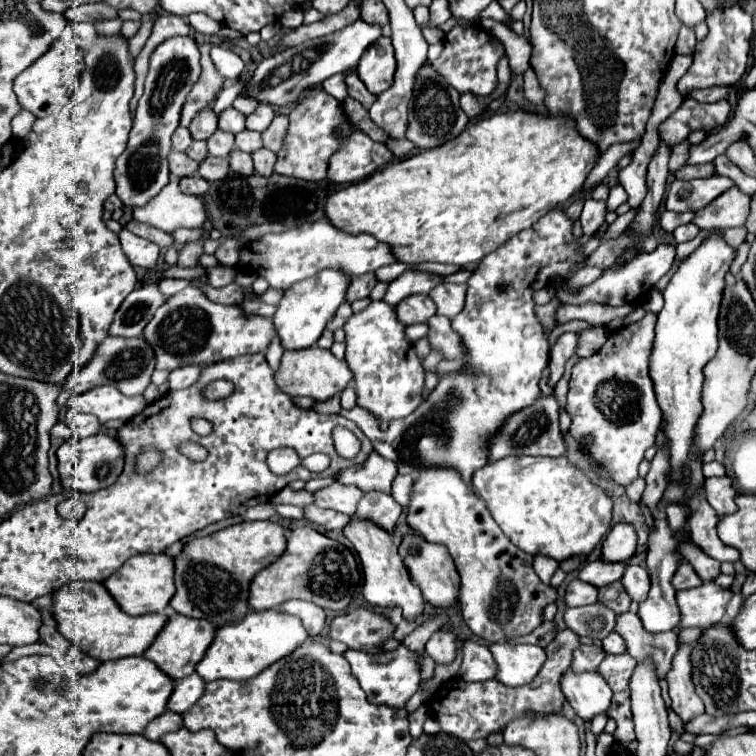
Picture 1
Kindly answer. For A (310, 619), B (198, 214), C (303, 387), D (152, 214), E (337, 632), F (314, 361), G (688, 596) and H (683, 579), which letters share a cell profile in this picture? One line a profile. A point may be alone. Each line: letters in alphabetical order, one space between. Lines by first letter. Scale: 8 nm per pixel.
A
B D
C F
E
G
H

